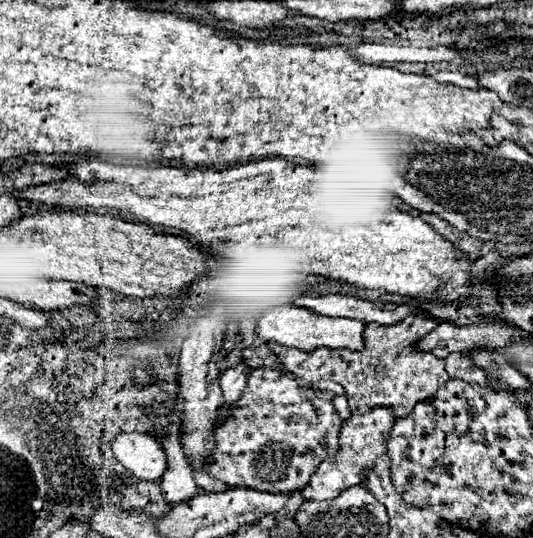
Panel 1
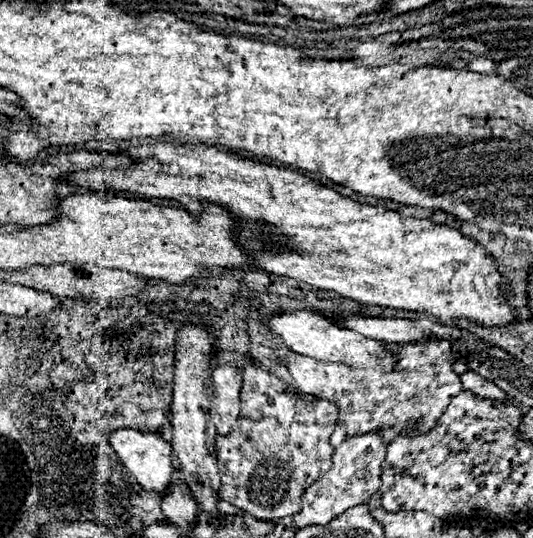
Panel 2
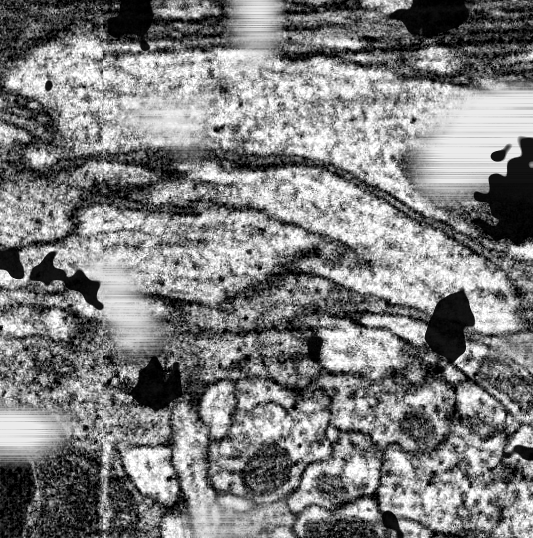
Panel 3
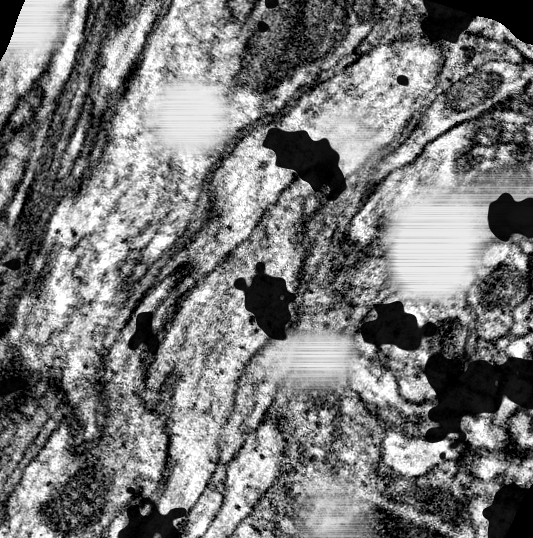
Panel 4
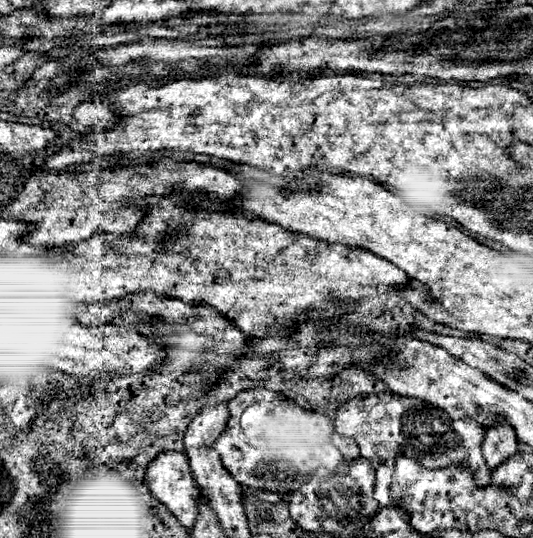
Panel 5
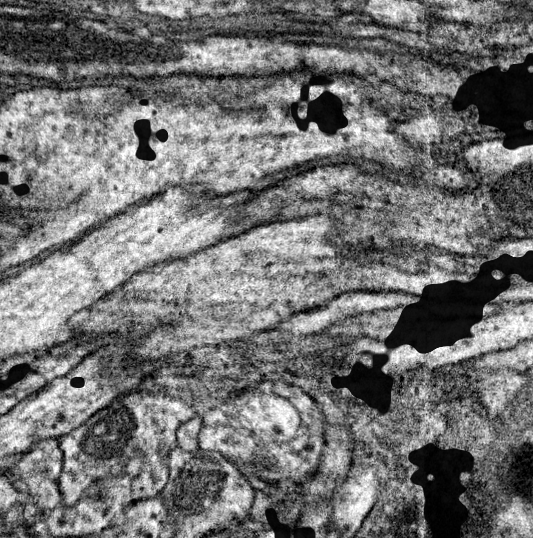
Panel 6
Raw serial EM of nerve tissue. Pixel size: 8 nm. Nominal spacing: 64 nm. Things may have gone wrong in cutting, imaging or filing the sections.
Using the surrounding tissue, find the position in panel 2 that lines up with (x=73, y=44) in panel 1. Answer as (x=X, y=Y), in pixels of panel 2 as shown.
(x=75, y=41)

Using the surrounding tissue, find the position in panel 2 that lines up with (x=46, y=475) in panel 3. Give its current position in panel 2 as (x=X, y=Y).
(x=41, y=467)

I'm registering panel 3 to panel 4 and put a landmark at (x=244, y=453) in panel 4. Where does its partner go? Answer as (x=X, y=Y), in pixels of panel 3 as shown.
(x=87, y=323)

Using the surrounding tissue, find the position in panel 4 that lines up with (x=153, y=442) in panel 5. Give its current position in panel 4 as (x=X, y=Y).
(x=375, y=448)

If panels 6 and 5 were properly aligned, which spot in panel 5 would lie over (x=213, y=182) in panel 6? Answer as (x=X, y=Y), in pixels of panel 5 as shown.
(x=319, y=175)

